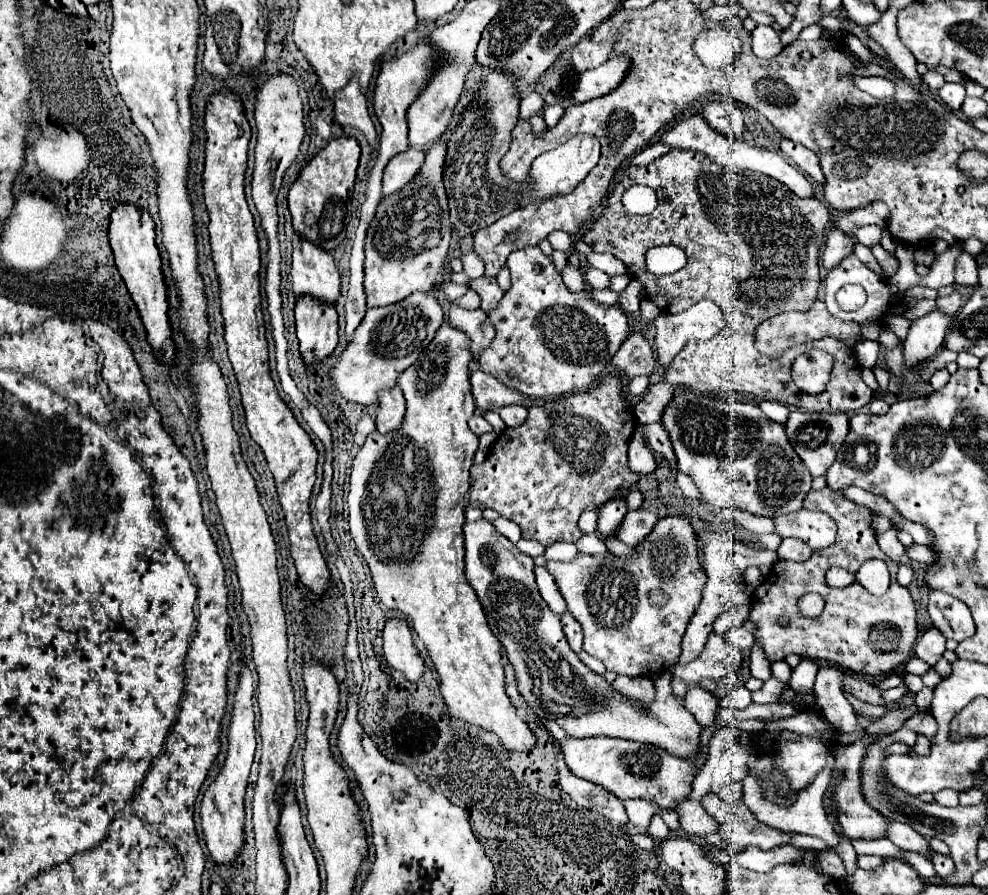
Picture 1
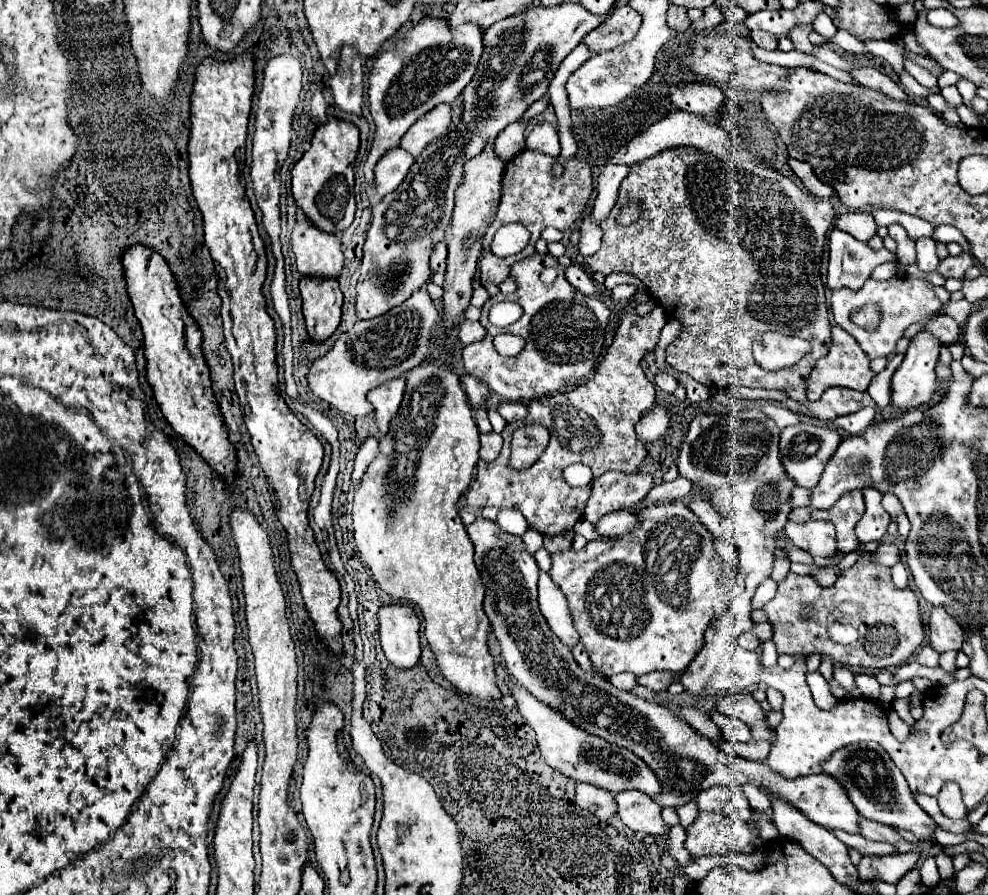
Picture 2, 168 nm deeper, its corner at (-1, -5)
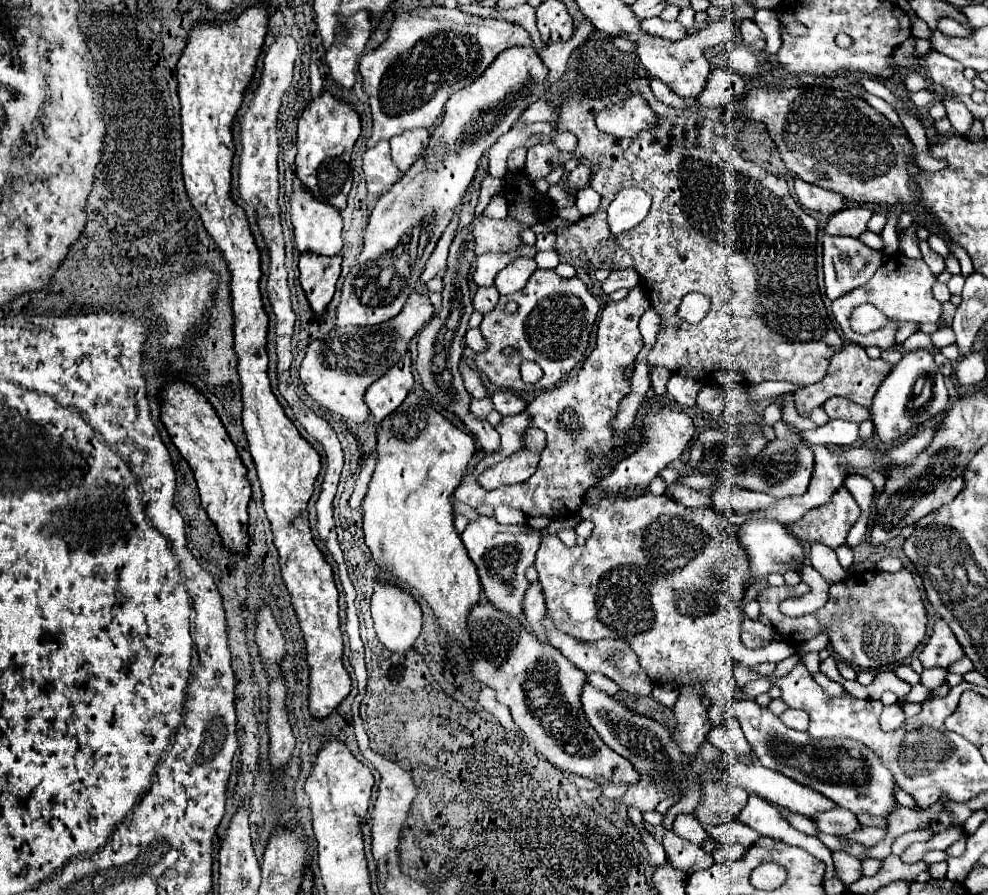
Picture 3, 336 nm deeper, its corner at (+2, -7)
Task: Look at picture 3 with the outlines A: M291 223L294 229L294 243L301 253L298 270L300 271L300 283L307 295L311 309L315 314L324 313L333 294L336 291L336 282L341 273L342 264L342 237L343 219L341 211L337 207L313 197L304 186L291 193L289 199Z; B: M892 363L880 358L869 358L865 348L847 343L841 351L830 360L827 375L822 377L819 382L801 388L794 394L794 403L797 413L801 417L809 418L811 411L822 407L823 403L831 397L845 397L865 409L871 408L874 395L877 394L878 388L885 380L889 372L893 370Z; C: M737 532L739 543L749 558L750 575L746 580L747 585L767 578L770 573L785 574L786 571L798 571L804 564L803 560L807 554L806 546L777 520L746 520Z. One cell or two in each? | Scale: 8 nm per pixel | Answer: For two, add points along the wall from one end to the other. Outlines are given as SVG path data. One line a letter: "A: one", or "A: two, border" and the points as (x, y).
A: two, border (301, 254), (311, 252), (326, 257), (334, 257), (340, 254)
B: one
C: one

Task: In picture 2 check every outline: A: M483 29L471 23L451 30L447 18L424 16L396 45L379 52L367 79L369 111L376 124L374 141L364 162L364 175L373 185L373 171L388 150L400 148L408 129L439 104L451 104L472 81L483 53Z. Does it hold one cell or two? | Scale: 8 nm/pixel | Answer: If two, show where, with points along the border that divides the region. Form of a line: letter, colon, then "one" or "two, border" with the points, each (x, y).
A: one

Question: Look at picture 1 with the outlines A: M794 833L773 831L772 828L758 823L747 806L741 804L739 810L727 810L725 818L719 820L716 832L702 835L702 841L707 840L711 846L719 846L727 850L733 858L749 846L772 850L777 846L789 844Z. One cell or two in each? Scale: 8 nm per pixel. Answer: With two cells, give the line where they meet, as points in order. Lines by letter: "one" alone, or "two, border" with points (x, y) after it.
A: one

